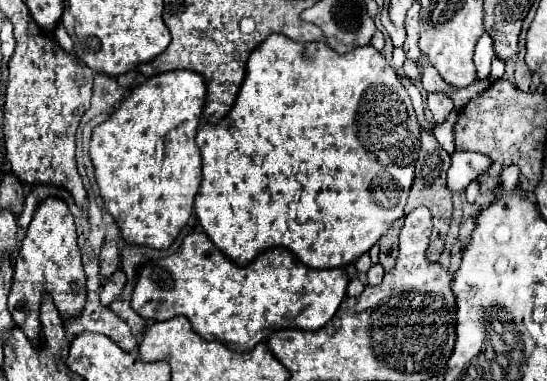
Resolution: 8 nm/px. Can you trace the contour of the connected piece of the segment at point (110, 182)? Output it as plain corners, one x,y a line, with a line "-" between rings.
169,70
151,76
121,102
121,106
99,126
95,126
89,142
89,160
103,198
105,210
117,220
121,236
127,244
143,244
151,248
169,248
179,230
193,214
193,200
201,184
201,154
195,144
201,120
207,84
193,70

